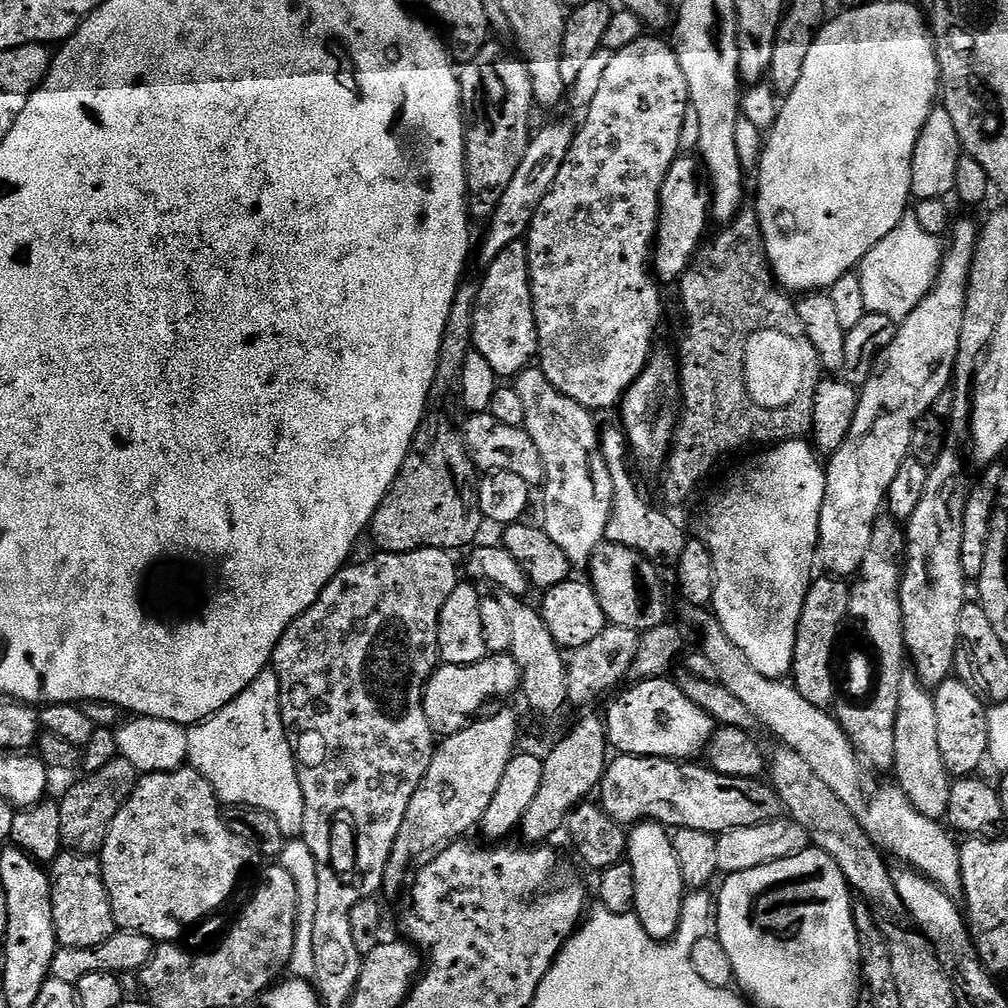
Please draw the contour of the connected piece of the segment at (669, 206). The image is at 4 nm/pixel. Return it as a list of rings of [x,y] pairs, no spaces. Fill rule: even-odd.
[[[695,155],[692,156],[677,156],[662,182],[660,191],[660,221],[656,227],[654,245],[654,275],[664,286],[675,285],[684,275],[705,239],[704,231],[707,230],[708,224],[710,225],[710,185],[701,161]]]

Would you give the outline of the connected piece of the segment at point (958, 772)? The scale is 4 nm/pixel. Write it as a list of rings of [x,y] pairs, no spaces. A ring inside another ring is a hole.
[[[949,678],[940,683],[934,690],[936,713],[938,714],[938,750],[942,750],[942,762],[949,777],[963,778],[977,771],[976,767],[988,756],[988,715],[985,701],[972,687],[959,678]]]

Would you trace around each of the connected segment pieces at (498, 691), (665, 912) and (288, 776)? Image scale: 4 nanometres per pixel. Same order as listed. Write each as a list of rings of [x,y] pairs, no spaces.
[[[489,654],[482,662],[474,662],[470,666],[454,666],[453,664],[441,663],[424,687],[426,718],[437,737],[453,736],[458,730],[462,730],[477,719],[485,711],[483,708],[491,700],[500,700],[503,696],[508,696],[512,691],[517,691],[519,688],[520,668],[516,665],[516,659],[511,654]]]
[[[641,822],[628,832],[626,863],[634,870],[634,915],[642,922],[646,934],[661,942],[676,935],[684,913],[686,889],[678,854],[674,854],[669,829],[655,822]]]
[[[265,670],[262,674],[258,674],[258,678],[254,678],[254,682],[250,682],[250,686],[246,686],[246,690],[242,690],[242,694],[238,694],[238,698],[234,698],[234,702],[230,702],[222,710],[215,712],[209,720],[201,720],[200,723],[193,724],[188,728],[188,764],[195,768],[197,772],[203,774],[206,782],[210,782],[210,786],[216,791],[217,798],[225,805],[245,804],[248,808],[266,810],[276,819],[285,838],[296,838],[303,833],[304,819],[306,818],[306,802],[302,794],[300,779],[296,773],[296,753],[292,750],[292,742],[280,713],[280,679],[275,670]]]

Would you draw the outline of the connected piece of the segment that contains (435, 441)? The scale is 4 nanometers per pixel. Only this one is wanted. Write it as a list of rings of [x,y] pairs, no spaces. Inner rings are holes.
[[[461,283],[456,290],[456,297],[450,306],[450,318],[446,318],[446,330],[442,334],[440,357],[424,420],[416,431],[392,489],[378,506],[370,525],[372,541],[380,552],[413,552],[419,548],[467,549],[480,532],[482,517],[478,469],[464,444],[460,402],[462,366],[466,366],[466,358],[473,351],[472,331],[477,298],[478,287],[475,283]]]

